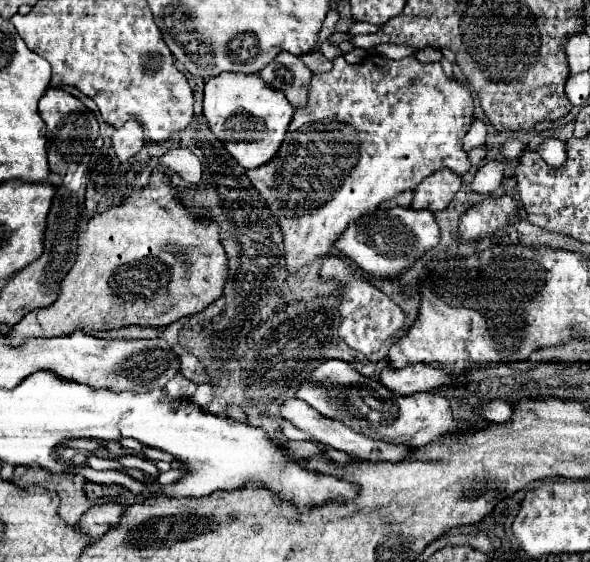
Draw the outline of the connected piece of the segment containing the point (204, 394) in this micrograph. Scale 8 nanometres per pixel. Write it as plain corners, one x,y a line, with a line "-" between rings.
200,384
200,386
198,386
198,390
190,396
190,400
194,400
194,404
198,402
198,406
200,406
200,408
208,406
208,404
212,402
212,388
210,388
210,386
206,386
206,384

